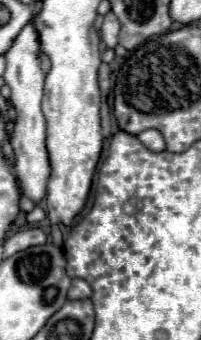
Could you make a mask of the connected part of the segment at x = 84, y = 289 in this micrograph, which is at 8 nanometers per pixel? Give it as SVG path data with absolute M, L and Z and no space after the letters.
M74 278L72 280L72 286L68 290L68 298L70 300L82 300L82 298L88 298L92 294L92 288L88 286L88 282L84 282L82 278Z

